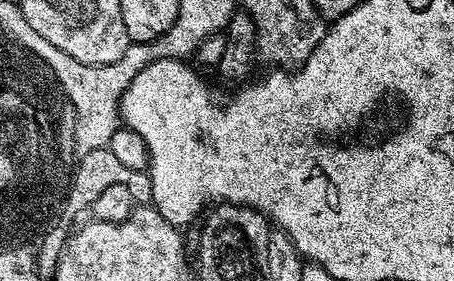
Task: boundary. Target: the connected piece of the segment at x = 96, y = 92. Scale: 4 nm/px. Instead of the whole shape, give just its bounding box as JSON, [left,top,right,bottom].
[20,24,152,157]

